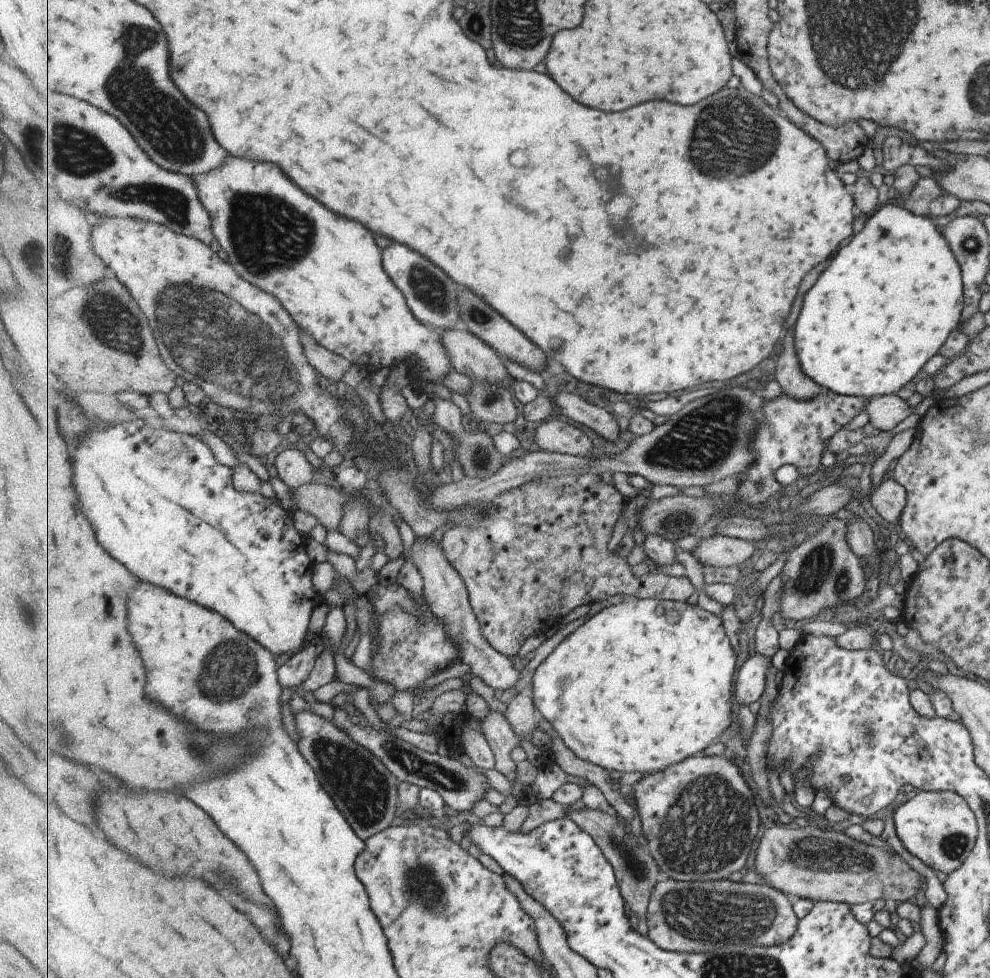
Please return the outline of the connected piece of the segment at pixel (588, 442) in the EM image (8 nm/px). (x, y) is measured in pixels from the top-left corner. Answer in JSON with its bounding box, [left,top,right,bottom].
[536,421,594,456]

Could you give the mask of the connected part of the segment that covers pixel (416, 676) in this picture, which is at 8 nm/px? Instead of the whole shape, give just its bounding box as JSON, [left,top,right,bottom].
[372,606,462,696]

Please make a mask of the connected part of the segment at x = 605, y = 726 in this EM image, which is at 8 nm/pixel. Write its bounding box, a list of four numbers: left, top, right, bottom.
[532,598,738,775]

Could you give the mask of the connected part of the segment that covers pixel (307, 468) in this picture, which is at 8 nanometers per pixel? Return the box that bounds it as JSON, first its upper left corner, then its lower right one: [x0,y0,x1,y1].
[276,448,314,489]

